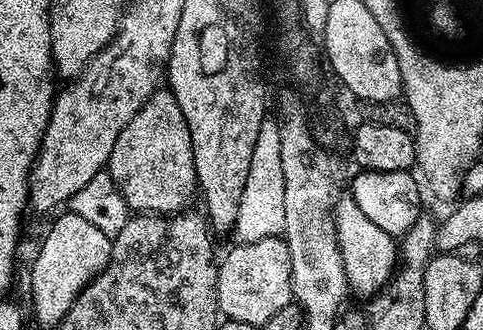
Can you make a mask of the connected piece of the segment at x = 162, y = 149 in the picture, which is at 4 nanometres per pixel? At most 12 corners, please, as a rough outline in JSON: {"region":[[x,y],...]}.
{"region":[[156,89],[107,172],[128,210],[176,215],[198,194],[187,117]]}

